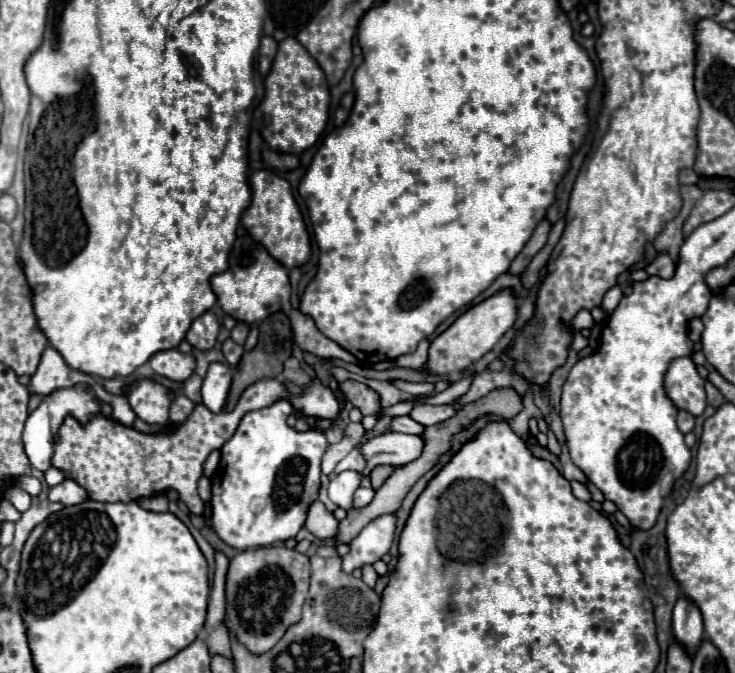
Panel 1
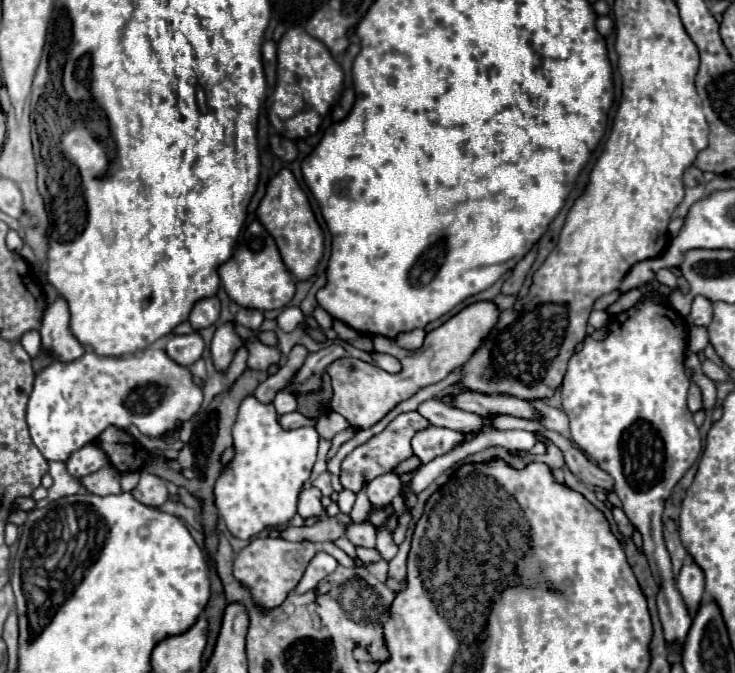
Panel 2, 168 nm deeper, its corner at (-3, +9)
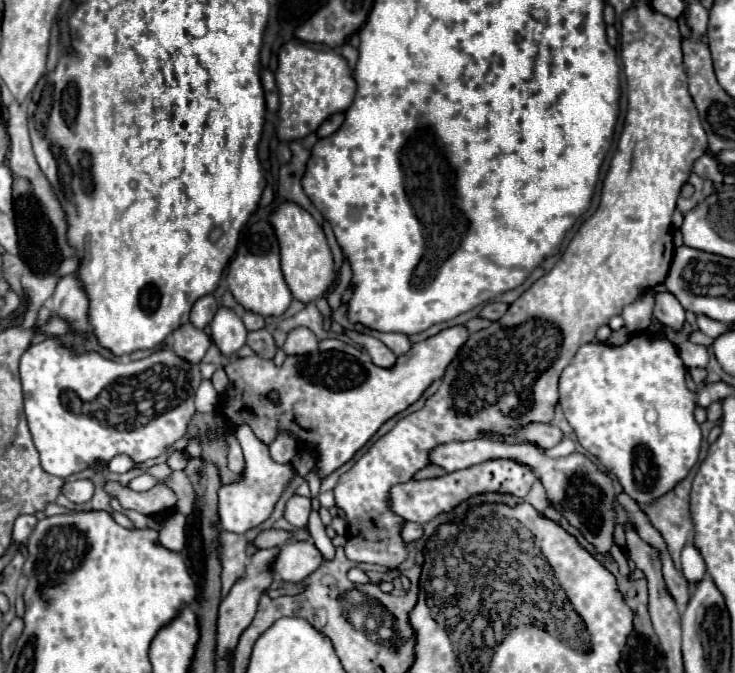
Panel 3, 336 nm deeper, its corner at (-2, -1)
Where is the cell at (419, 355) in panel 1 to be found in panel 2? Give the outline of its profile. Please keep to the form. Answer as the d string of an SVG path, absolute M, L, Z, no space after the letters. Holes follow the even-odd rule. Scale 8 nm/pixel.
M416 328L412 332L400 332L400 336L396 336L396 344L406 350L418 350L424 342L424 336L426 332L422 328Z

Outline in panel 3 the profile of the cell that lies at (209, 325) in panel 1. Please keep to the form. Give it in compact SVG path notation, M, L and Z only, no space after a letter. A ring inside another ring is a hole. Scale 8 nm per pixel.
M207 294L207 296L199 298L193 304L193 308L191 308L191 324L195 328L201 328L203 330L205 326L211 324L215 312L217 312L217 302L215 302L215 298L211 294Z

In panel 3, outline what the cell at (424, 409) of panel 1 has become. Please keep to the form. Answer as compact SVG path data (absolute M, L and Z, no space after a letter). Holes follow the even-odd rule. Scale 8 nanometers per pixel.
M531 422L531 424L525 424L517 430L517 434L523 438L523 440L531 440L535 442L539 448L553 448L555 444L561 442L563 438L563 432L553 426L553 424L545 424L545 422Z

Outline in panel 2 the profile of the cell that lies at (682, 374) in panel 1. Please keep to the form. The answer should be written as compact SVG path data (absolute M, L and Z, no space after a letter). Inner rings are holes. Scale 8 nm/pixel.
M696 372L692 378L700 388L702 388L702 396L704 396L704 410L712 410L716 404L716 386L710 378L706 378L702 372Z

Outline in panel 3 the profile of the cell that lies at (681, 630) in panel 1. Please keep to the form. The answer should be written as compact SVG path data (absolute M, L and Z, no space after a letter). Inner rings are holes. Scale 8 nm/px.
M691 544L691 546L685 546L683 552L681 552L681 566L683 566L683 576L689 584L697 584L705 578L705 562L699 554L699 550Z

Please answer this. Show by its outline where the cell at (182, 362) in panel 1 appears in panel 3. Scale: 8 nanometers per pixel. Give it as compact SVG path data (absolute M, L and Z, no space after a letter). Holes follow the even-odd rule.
M189 322L183 324L179 330L175 330L175 332L171 334L169 342L171 342L173 352L175 352L179 358L183 358L183 360L187 360L187 362L191 362L191 364L199 364L201 358L205 356L207 348L211 346L209 336L207 336L203 330L191 326Z

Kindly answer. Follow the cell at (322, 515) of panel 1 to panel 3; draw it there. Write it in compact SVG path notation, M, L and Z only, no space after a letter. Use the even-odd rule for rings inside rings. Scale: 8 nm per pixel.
M303 496L289 498L285 508L287 522L291 522L295 528L305 528L309 522L309 514L311 514L311 498L303 498Z

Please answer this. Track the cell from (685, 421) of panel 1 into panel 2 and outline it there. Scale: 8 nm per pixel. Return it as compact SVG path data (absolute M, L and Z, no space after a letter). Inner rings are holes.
M692 384L690 392L688 392L688 408L690 408L690 412L698 412L702 408L702 392L696 384Z

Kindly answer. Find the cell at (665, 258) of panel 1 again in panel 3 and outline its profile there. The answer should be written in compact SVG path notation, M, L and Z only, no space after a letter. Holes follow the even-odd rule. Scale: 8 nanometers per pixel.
M657 292L655 294L655 310L653 316L663 322L665 326L671 326L673 330L679 330L685 322L685 310L681 302L671 292Z

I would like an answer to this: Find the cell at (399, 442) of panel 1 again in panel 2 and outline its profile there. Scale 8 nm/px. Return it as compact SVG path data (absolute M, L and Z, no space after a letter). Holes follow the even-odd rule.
M430 426L426 430L420 430L414 438L412 438L412 448L414 454L422 460L422 464L434 460L436 456L442 456L446 452L450 452L454 446L464 442L464 434L450 430L450 428L438 428L438 426Z

